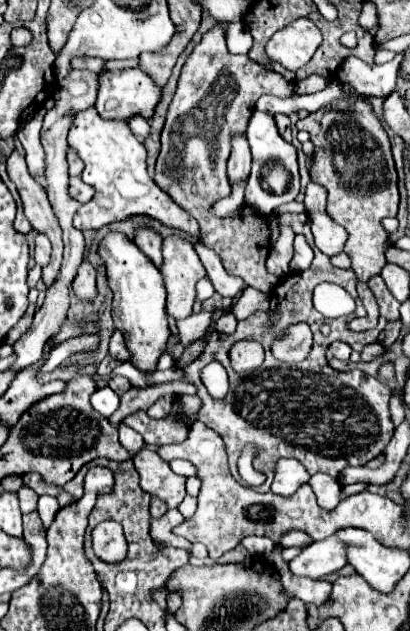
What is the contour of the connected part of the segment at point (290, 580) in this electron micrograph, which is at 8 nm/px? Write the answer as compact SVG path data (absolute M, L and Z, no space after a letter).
M275 547L272 554L268 558L269 564L274 564L276 570L278 570L279 575L281 575L281 595L285 597L293 597L293 599L301 599L305 605L323 605L329 595L331 595L331 583L329 581L315 581L309 577L295 577L289 569L287 569L287 563L281 559L281 547Z

